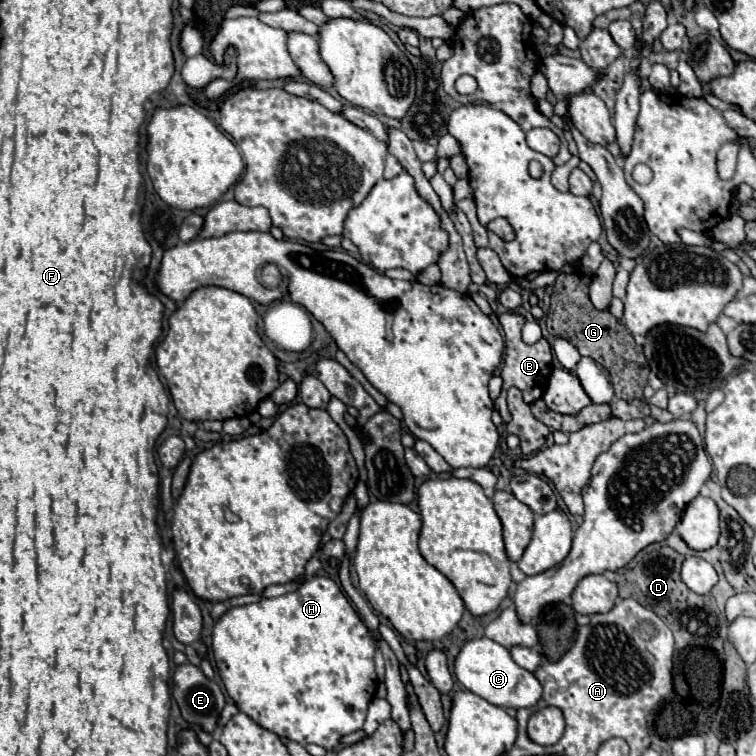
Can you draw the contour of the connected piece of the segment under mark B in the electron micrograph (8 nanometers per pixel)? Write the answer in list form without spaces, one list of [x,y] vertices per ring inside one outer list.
[[[504,312],[500,316],[500,324],[504,328],[504,340],[506,340],[506,358],[504,358],[504,368],[500,372],[500,376],[504,378],[504,386],[502,386],[502,392],[496,398],[494,406],[500,410],[502,420],[510,422],[510,412],[508,412],[508,406],[506,406],[506,392],[508,392],[508,388],[516,386],[522,392],[526,404],[532,404],[538,398],[542,398],[542,394],[546,390],[546,384],[548,384],[548,378],[552,374],[552,352],[550,352],[550,344],[548,344],[546,338],[540,338],[532,346],[522,340],[522,326],[524,326],[524,316],[522,314],[518,314],[518,312]]]

